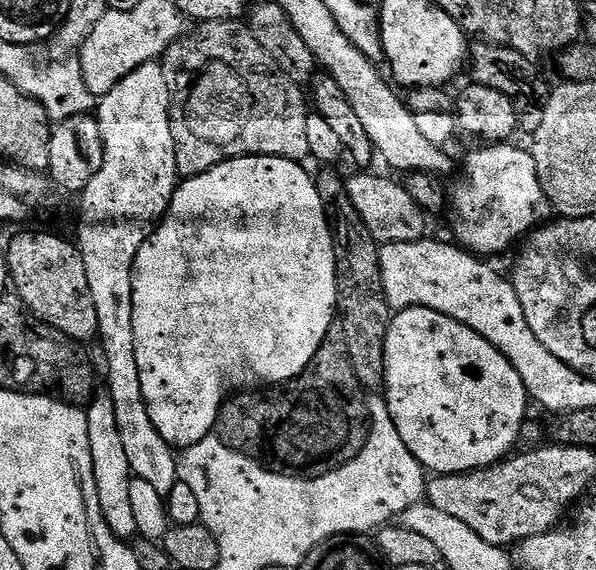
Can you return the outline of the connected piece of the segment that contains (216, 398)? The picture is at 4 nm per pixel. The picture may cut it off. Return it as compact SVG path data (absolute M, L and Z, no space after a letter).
M238 155L237 158L227 159L221 165L209 169L205 173L184 178L176 186L175 196L172 197L171 205L168 207L166 215L163 216L163 220L159 222L155 232L145 241L145 245L141 245L141 249L137 253L135 268L133 269L133 337L137 349L137 369L141 369L141 393L145 393L149 417L153 417L153 425L157 425L157 433L161 433L161 437L165 437L165 441L176 449L192 447L200 443L202 439L208 438L214 432L220 409L232 393L239 393L244 389L263 389L268 385L278 385L295 379L307 368L309 361L313 361L317 349L321 349L321 345L328 342L330 335L327 334L331 331L331 322L336 322L339 305L337 269L335 268L335 237L331 230L331 224L327 222L327 211L323 208L321 193L317 193L315 179L303 166L302 162L294 159L282 159L276 155Z

